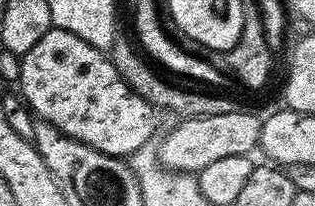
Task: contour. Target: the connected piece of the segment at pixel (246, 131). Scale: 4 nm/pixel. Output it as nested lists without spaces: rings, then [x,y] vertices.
[[[238,107],[235,111],[227,111],[227,115],[199,115],[198,117],[187,117],[176,122],[177,126],[161,141],[159,148],[159,160],[166,169],[174,173],[188,173],[196,175],[203,167],[215,163],[219,159],[228,159],[231,155],[249,155],[261,144],[261,122],[260,116],[248,113],[245,107]]]

